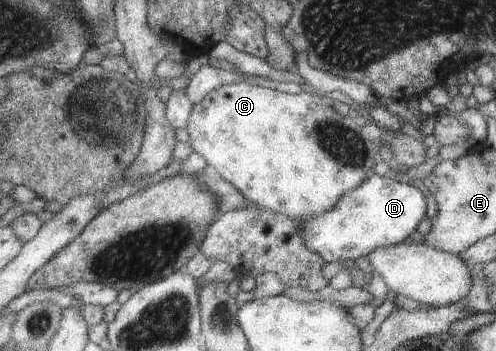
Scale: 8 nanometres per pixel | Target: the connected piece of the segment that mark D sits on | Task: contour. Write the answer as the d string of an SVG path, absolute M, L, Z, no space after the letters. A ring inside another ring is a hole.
M371 174L366 177L357 187L343 194L338 202L325 210L323 214L316 215L316 218L305 218L297 224L303 232L305 245L313 252L317 252L324 261L343 262L347 259L354 260L361 255L372 252L381 246L392 246L401 243L412 231L415 231L417 223L425 215L425 199L418 188L410 183L402 184L393 179L392 175L377 176Z

